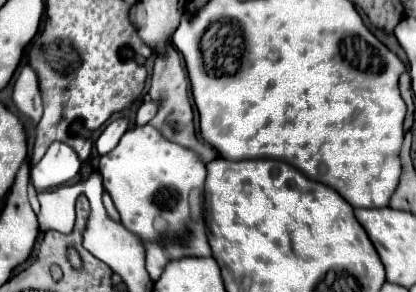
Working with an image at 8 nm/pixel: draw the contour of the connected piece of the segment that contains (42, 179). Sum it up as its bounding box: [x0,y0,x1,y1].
[32,143,82,191]

